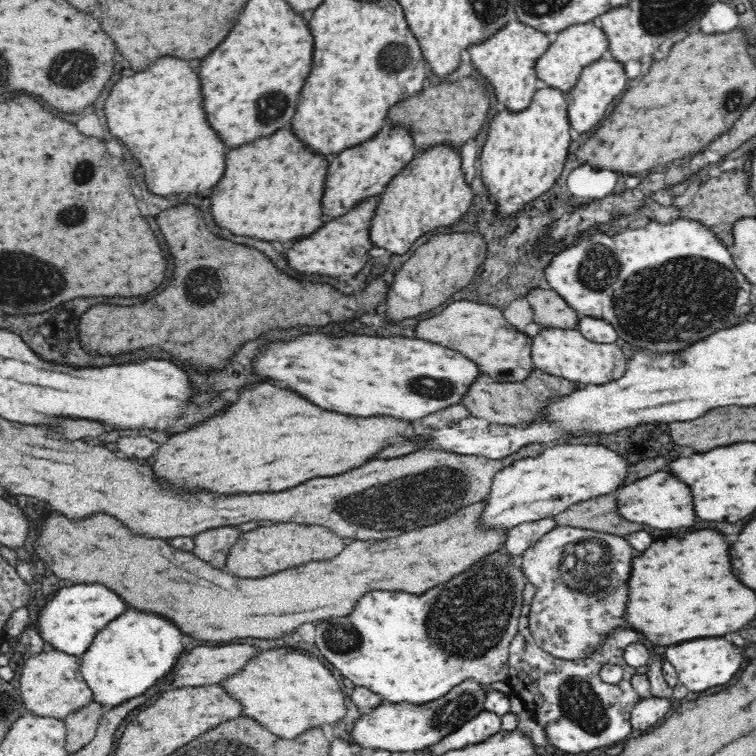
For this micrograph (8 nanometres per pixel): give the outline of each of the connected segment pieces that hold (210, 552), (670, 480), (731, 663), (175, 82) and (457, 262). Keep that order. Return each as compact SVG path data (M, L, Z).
M220 526L220 528L204 530L196 536L194 552L202 560L210 562L214 568L222 569L228 554L228 546L232 546L240 534L242 532L238 526Z
M658 470L652 476L644 476L642 480L636 480L626 488L618 488L615 493L619 501L619 512L622 512L627 520L658 529L682 528L698 522L694 510L694 494L690 486L668 470Z
M702 638L690 640L684 644L676 644L666 648L666 656L672 667L676 668L679 684L683 684L690 692L704 692L708 688L716 688L722 684L730 684L742 666L742 652L724 638Z
M176 56L158 58L148 70L138 72L134 76L122 76L110 90L106 100L105 116L112 130L118 138L122 138L134 156L140 158L146 182L154 194L172 194L172 192L198 192L208 190L220 182L226 168L226 154L228 146L220 138L220 134L208 122L202 98L202 84L198 70L192 68L188 60Z
M472 230L432 234L432 238L418 246L395 274L386 295L387 315L396 320L406 316L412 318L446 302L446 298L469 283L477 268L486 260L487 244L485 234L480 236Z

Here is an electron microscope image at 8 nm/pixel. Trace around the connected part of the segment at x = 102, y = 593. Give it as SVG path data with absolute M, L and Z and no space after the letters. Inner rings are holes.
M74 584L70 588L58 590L38 610L32 627L36 629L40 639L48 642L54 651L60 650L65 655L80 658L88 650L96 634L104 628L104 624L108 624L108 620L114 620L120 612L124 612L124 608L126 604L102 584Z

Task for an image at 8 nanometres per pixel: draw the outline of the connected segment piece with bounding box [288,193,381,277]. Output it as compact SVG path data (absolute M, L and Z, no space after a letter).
M381 193L362 198L340 216L328 218L320 228L297 239L288 250L289 266L302 273L332 277L357 274L369 258L370 249L375 246L370 236L371 220L380 199Z

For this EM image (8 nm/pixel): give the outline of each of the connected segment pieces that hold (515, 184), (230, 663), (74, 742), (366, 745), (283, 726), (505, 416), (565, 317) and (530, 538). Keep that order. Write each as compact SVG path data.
M545 85L534 92L525 109L506 108L490 120L481 153L481 179L504 214L524 208L528 201L546 192L560 176L572 140L567 106L563 90Z
M232 644L232 646L198 646L180 658L180 666L173 668L168 678L172 678L172 690L196 688L206 684L218 684L232 668L240 668L248 656L256 652L252 646Z
M90 701L66 714L63 721L67 728L68 753L80 750L93 739L103 713L100 706L95 706L94 702Z
M465 680L451 688L446 696L431 700L426 704L412 704L400 702L381 701L370 708L368 712L358 716L348 730L350 742L357 753L366 755L374 751L410 752L430 748L433 744L440 742L445 736L452 734L465 721L470 720L476 713L484 711L484 692L489 687L473 681Z
M276 648L276 650L262 650L256 656L252 656L240 672L224 678L220 682L222 690L236 700L242 706L242 714L254 718L258 724L262 724L266 730L278 734L280 738L293 738L298 736L304 728L321 726L323 724L334 725L346 714L344 695L332 674L322 662L314 656L306 656L300 652Z
M534 365L529 369L528 376L520 381L498 383L490 375L478 372L476 379L470 385L466 385L465 392L461 394L461 403L471 416L482 417L486 421L500 424L516 424L516 422L530 420L532 414L536 414L536 406L541 403L540 400L562 394L562 392L572 392L578 386L548 374Z
M553 288L532 289L526 298L535 313L533 321L541 327L577 328L581 315Z
M545 517L531 522L524 522L519 527L506 532L505 546L511 552L516 554L520 552L520 555L522 555L527 548L538 542L546 532L550 532L556 526L556 518L554 517Z

